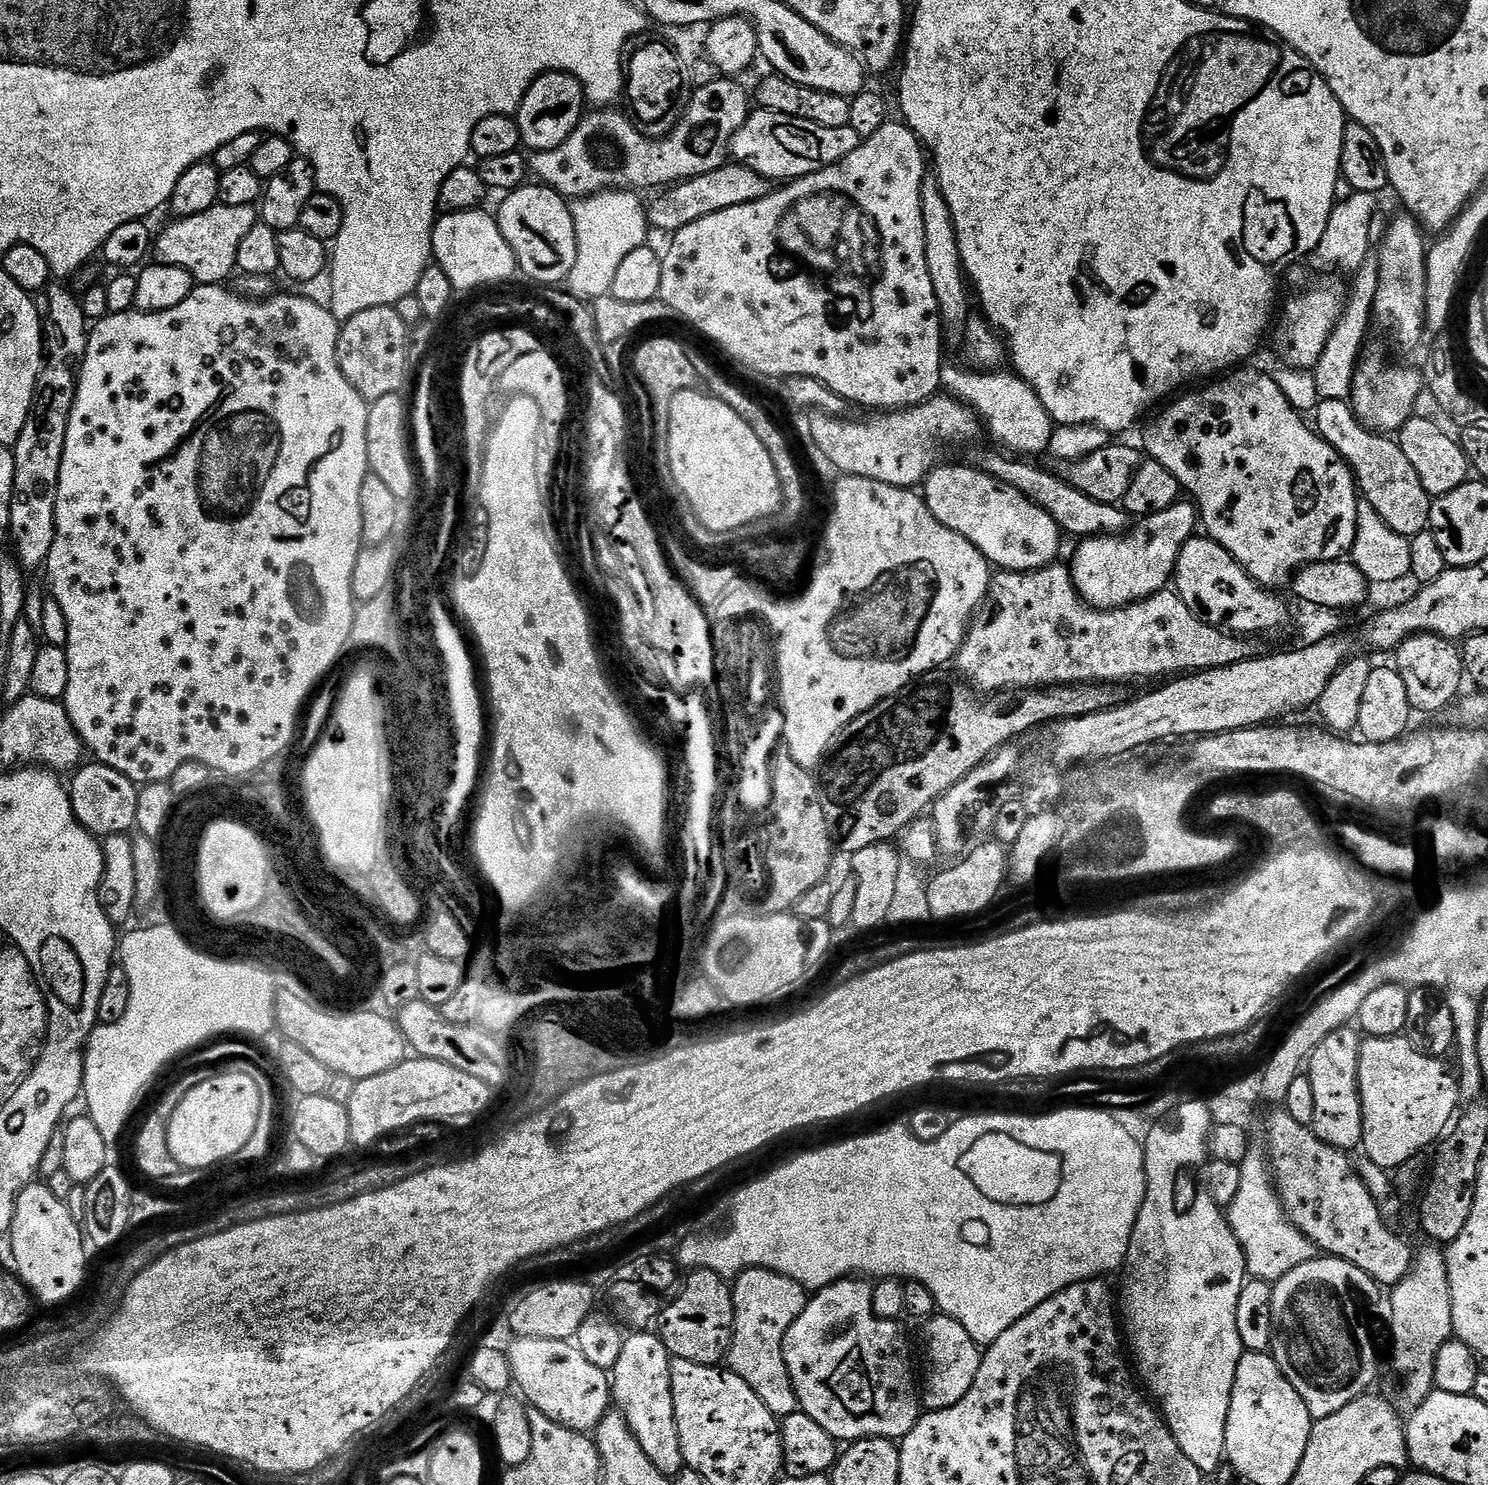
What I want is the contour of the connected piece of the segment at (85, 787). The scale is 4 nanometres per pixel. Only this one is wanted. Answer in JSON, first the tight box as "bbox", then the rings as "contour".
{"bbox":[70,762,140,838],"contour":[[[99,762],[91,763],[77,767],[72,784],[70,780],[72,809],[78,822],[97,838],[131,833],[136,828],[140,788],[133,780],[126,778],[126,774],[118,774],[118,770]]]}

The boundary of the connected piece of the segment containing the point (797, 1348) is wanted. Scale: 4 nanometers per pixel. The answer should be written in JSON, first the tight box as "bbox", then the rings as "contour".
{"bbox":[784,1278,922,1442],"contour":[[[845,1278],[835,1280],[830,1286],[819,1289],[809,1299],[808,1305],[802,1310],[802,1314],[790,1326],[790,1330],[784,1339],[784,1357],[786,1358],[786,1370],[792,1379],[792,1385],[796,1391],[796,1403],[799,1411],[806,1413],[826,1434],[830,1434],[838,1442],[851,1442],[854,1440],[865,1440],[867,1436],[880,1436],[884,1440],[899,1442],[906,1434],[910,1434],[912,1427],[920,1421],[922,1415],[922,1396],[918,1391],[918,1380],[912,1377],[912,1352],[908,1349],[908,1340],[904,1337],[901,1326],[894,1320],[883,1320],[881,1316],[874,1312],[872,1305],[873,1285],[864,1278]]]}

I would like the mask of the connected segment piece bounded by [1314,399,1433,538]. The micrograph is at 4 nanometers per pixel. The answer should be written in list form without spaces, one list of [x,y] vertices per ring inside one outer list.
[[[1347,399],[1321,400],[1314,409],[1315,416],[1315,431],[1352,469],[1363,503],[1374,506],[1374,510],[1378,510],[1378,515],[1382,517],[1382,522],[1386,522],[1386,526],[1398,534],[1411,538],[1425,531],[1428,528],[1433,497],[1429,496],[1426,486],[1422,486],[1414,466],[1410,466],[1406,454],[1402,454],[1399,443],[1391,435],[1365,428]]]

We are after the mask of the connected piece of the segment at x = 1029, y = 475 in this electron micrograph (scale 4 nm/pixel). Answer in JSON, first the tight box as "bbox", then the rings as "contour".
{"bbox":[983,451,1130,538],"contour":[[[1003,451],[1000,452],[985,454],[983,472],[990,474],[998,482],[1006,482],[1006,486],[1014,486],[1023,496],[1030,498],[1030,502],[1046,510],[1046,514],[1050,514],[1060,527],[1061,533],[1068,535],[1069,532],[1070,535],[1076,536],[1075,538],[1114,536],[1123,533],[1129,527],[1130,517],[1120,504],[1098,502],[1098,498],[1086,498],[1082,490],[1074,490],[1074,486],[1060,479],[1053,471],[1046,472],[1032,464],[1034,462],[1024,458],[1013,458]]]}

